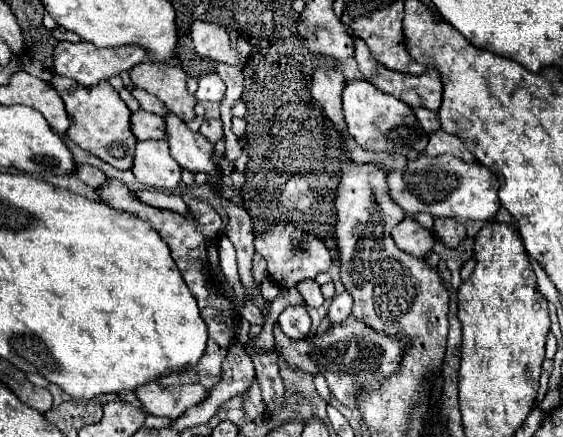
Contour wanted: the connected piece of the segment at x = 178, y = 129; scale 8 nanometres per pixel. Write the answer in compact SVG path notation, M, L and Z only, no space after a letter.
M167 112L165 116L167 124L167 142L171 148L171 156L179 162L181 168L195 172L209 172L211 180L209 184L217 190L217 172L213 166L213 144L207 142L205 136L199 132L191 132L183 120L179 120L173 112Z

